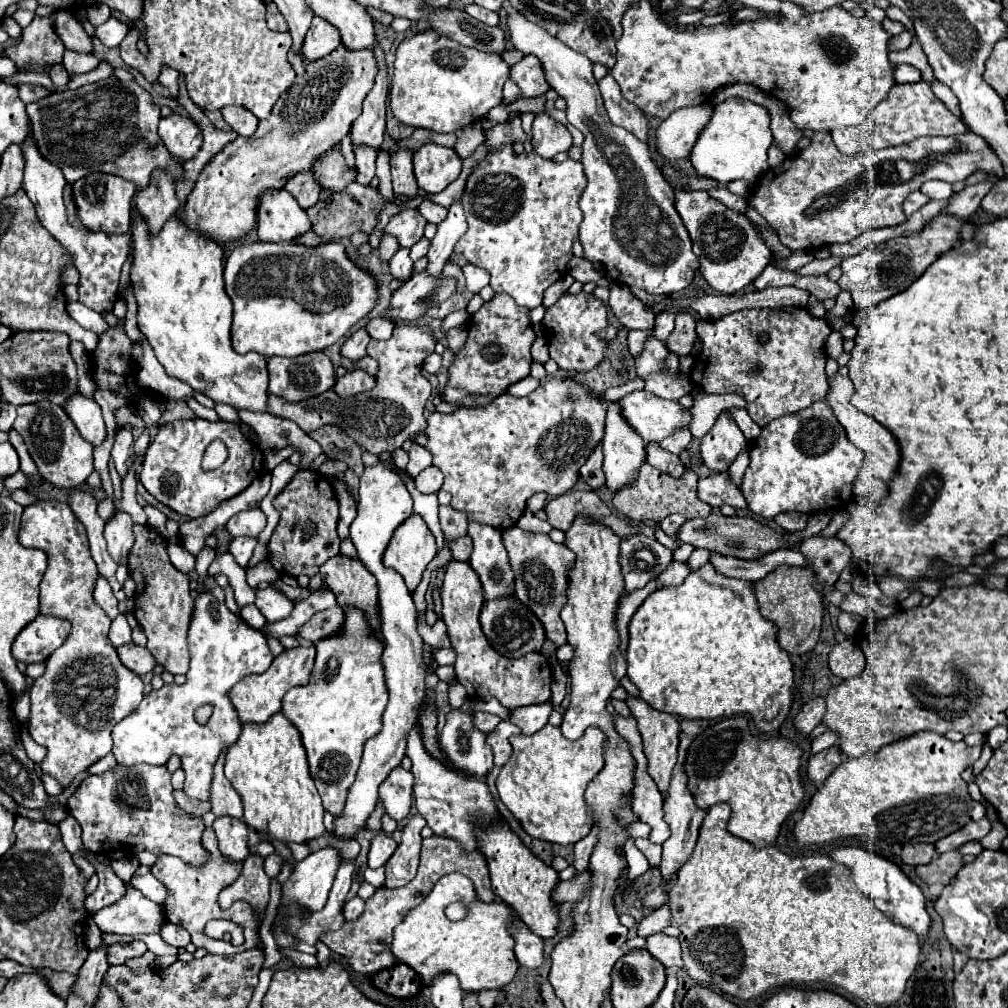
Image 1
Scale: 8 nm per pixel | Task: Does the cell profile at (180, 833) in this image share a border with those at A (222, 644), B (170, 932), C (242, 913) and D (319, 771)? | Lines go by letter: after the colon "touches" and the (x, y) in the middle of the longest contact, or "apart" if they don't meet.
A: touches (141, 763)
B: apart
C: touches (184, 861)
D: apart

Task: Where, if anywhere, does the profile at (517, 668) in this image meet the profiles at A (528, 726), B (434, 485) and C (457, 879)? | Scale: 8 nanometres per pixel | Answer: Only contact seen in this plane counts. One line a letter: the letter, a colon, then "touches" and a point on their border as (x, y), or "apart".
A: touches (530, 704)
B: apart
C: apart

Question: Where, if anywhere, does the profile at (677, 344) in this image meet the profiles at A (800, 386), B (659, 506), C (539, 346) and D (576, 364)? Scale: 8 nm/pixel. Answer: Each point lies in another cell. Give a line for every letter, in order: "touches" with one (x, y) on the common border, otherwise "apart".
A: touches (695, 328)
B: apart
C: apart
D: apart

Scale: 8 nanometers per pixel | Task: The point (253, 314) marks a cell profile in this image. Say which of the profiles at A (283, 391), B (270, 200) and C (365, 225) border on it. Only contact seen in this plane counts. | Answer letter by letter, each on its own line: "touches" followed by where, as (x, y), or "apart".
A: touches (295, 356)
B: touches (275, 242)
C: touches (331, 240)

